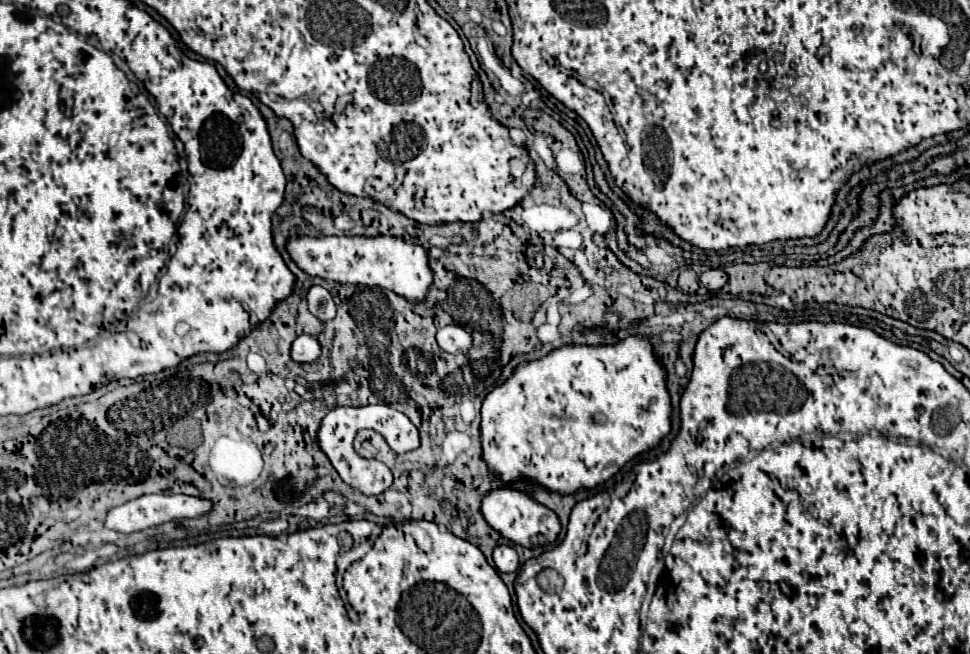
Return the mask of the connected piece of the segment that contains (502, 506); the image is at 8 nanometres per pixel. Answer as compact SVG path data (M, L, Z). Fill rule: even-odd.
M509 487L489 491L485 495L485 499L483 499L481 513L485 515L487 523L495 531L499 531L503 537L507 537L513 543L519 543L523 547L537 547L537 545L553 543L557 539L559 531L561 531L559 519L557 519L557 515L551 509L531 501L529 495L525 495L521 491L515 491L515 489L509 489Z

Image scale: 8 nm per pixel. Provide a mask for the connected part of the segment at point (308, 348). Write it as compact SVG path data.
M301 335L291 345L291 359L295 363L311 363L319 357L321 347L311 335Z

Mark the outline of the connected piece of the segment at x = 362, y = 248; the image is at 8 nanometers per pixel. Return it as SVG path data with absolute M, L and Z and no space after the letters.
M299 235L299 237L291 237L285 249L289 257L295 261L295 265L311 277L321 277L325 281L361 283L369 287L391 289L411 303L421 301L431 285L431 281L415 281L415 277L433 277L433 271L427 265L425 249L419 245L409 245L399 237Z

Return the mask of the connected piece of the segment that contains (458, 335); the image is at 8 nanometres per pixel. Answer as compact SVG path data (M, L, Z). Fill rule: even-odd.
M447 325L437 331L437 343L447 353L469 351L473 347L473 337L461 325Z

